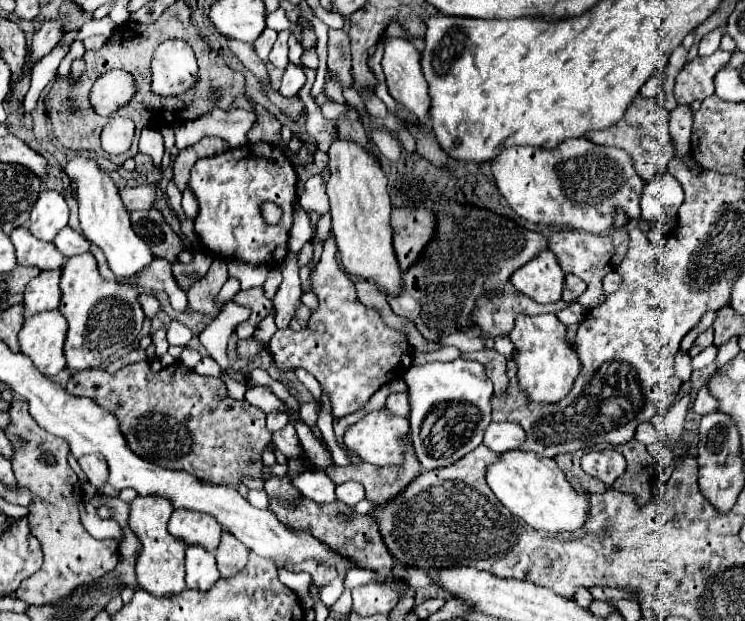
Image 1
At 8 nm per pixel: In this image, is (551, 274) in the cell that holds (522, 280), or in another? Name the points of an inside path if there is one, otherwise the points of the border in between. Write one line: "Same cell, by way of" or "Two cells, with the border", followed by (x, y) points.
Same cell, by way of (537, 279)

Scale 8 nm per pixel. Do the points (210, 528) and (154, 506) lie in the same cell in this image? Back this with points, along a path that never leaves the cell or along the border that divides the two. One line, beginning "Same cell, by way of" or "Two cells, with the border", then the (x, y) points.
Two cells, with the border (175, 510), (170, 517), (168, 529), (174, 537), (183, 539), (187, 546)

